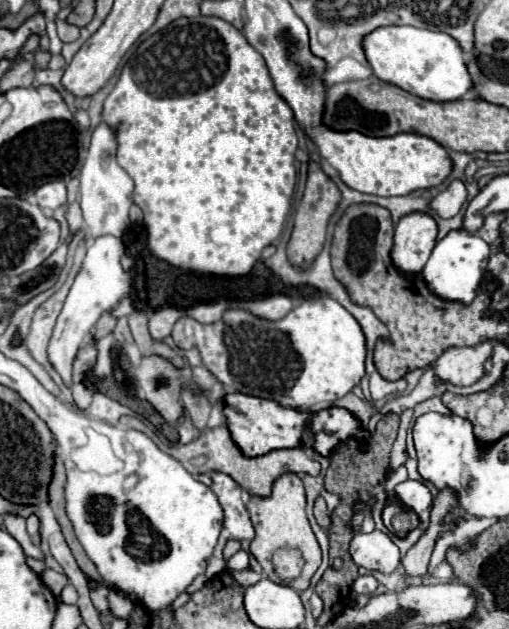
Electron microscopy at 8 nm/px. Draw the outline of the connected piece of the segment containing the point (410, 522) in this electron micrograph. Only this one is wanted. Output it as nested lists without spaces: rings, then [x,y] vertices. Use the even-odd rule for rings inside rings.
[[[395,493],[387,497],[381,517],[383,517],[383,525],[387,527],[387,531],[393,533],[395,537],[401,537],[401,539],[407,537],[409,531],[413,531],[421,525],[419,515],[411,507],[403,505]]]

